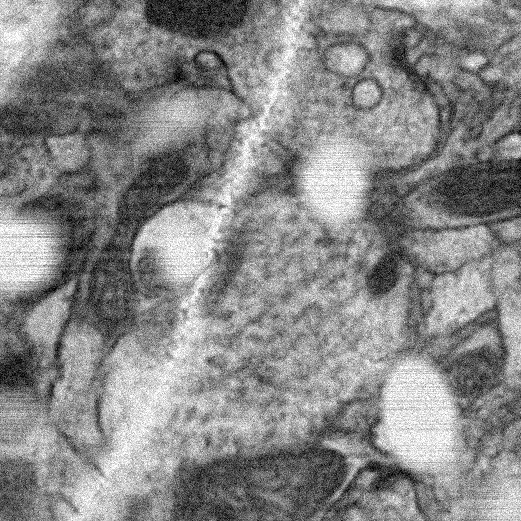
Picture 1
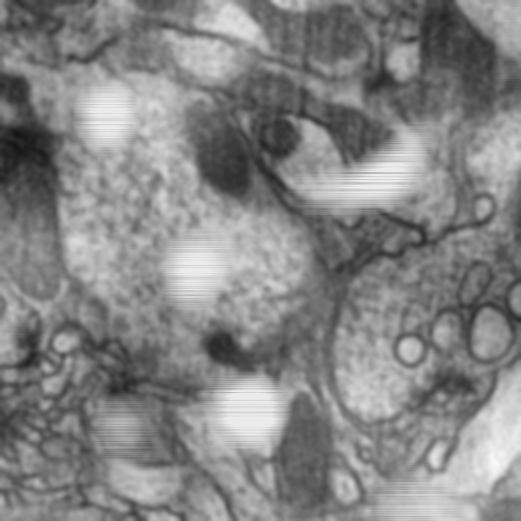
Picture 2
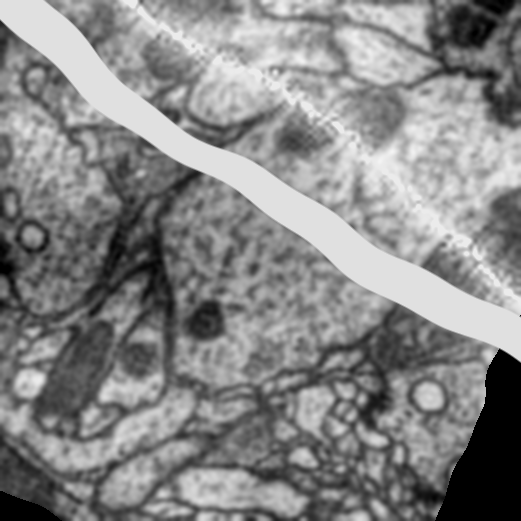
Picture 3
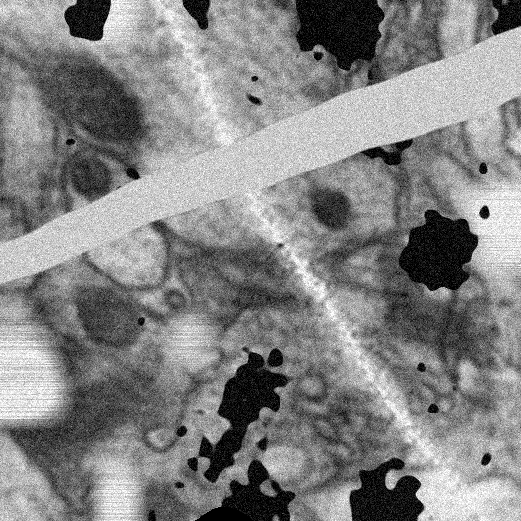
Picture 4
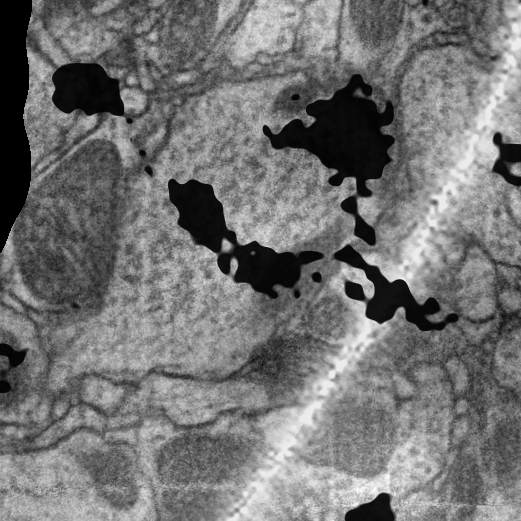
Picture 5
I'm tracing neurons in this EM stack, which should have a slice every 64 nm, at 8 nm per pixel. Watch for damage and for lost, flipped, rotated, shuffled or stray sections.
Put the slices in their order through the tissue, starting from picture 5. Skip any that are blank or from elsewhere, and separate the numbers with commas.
5, 1, 2, 3, 4

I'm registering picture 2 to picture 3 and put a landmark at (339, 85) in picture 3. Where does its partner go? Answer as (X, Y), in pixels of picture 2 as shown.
(243, 108)

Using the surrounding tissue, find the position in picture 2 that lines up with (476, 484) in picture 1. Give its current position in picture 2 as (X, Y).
(13, 428)

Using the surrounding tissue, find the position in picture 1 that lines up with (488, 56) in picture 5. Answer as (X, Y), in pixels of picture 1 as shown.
(428, 82)

